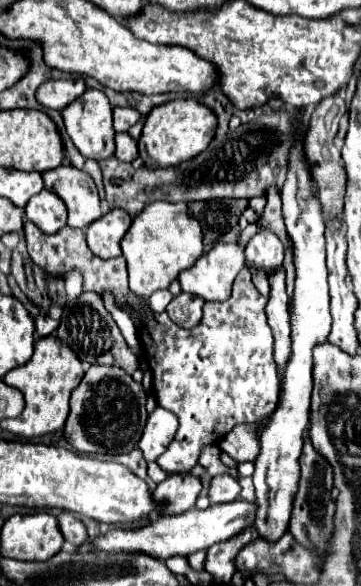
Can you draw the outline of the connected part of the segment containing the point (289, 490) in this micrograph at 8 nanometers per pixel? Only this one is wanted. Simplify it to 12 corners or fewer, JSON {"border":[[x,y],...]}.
{"border":[[302,145],[282,213],[294,241],[292,353],[252,475],[260,537],[288,529],[312,393],[328,339],[324,219]]}

